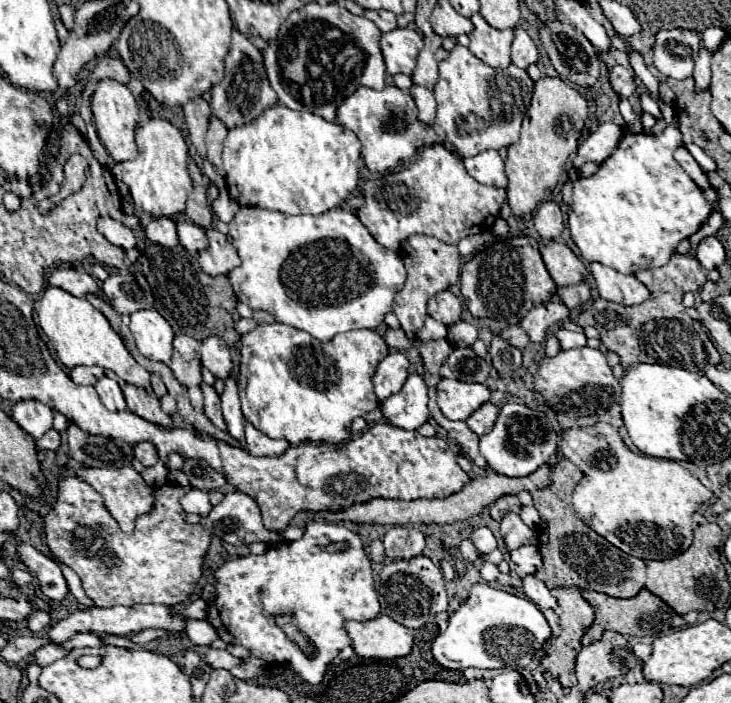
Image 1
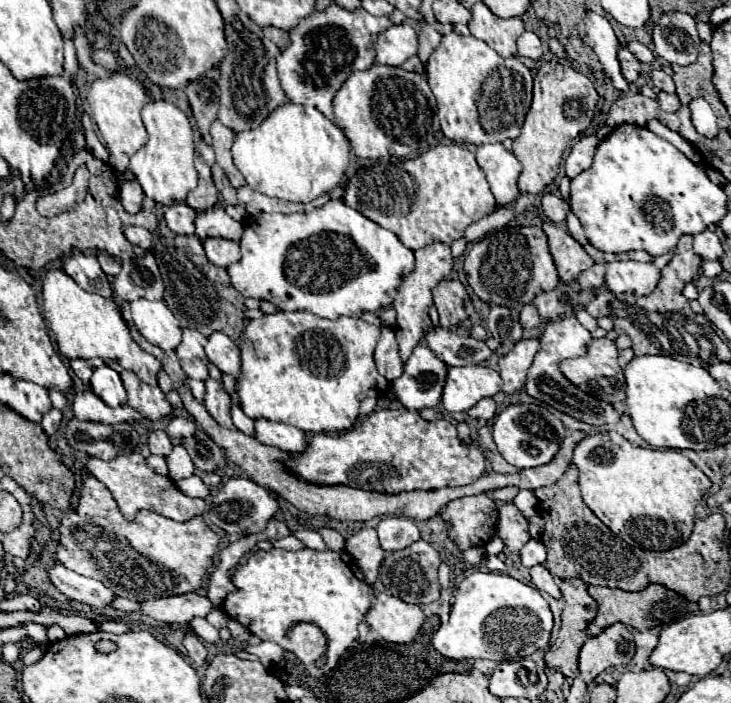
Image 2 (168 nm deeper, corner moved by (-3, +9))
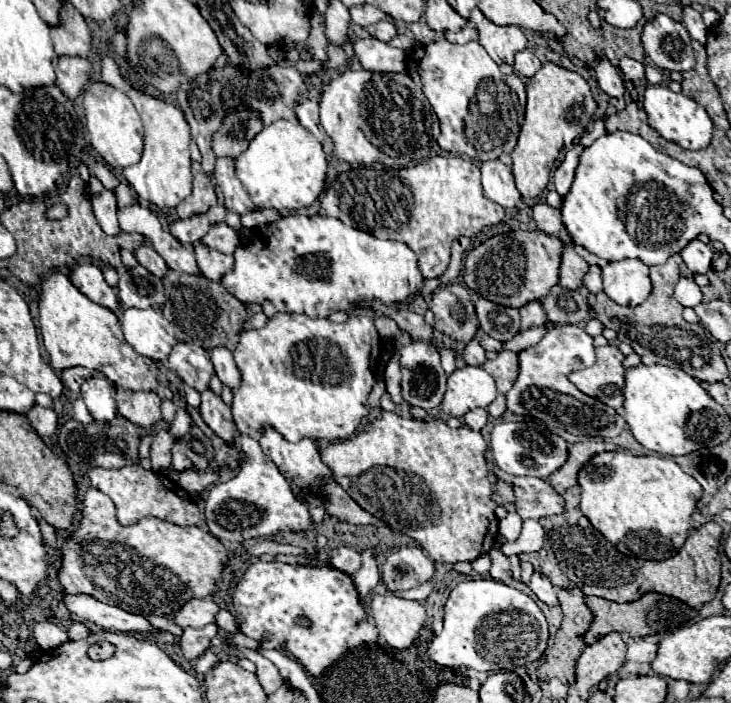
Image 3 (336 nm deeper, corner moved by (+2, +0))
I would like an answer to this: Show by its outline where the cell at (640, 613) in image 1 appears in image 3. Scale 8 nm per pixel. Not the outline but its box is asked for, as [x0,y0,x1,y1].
[584,593,698,645]

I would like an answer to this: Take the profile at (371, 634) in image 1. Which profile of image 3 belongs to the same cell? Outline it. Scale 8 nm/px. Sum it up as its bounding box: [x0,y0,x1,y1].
[370,593,426,649]

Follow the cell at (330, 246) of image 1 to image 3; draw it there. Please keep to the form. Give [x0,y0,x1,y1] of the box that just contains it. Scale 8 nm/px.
[220,213,424,317]

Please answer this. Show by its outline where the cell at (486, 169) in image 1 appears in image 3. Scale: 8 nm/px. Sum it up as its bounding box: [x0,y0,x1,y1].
[482,159,522,207]

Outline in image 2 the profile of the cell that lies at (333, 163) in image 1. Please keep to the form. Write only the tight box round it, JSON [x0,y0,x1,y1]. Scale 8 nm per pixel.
[231,102,351,202]

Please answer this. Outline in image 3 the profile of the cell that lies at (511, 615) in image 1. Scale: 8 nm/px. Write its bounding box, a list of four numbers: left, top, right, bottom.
[428,579,548,671]

